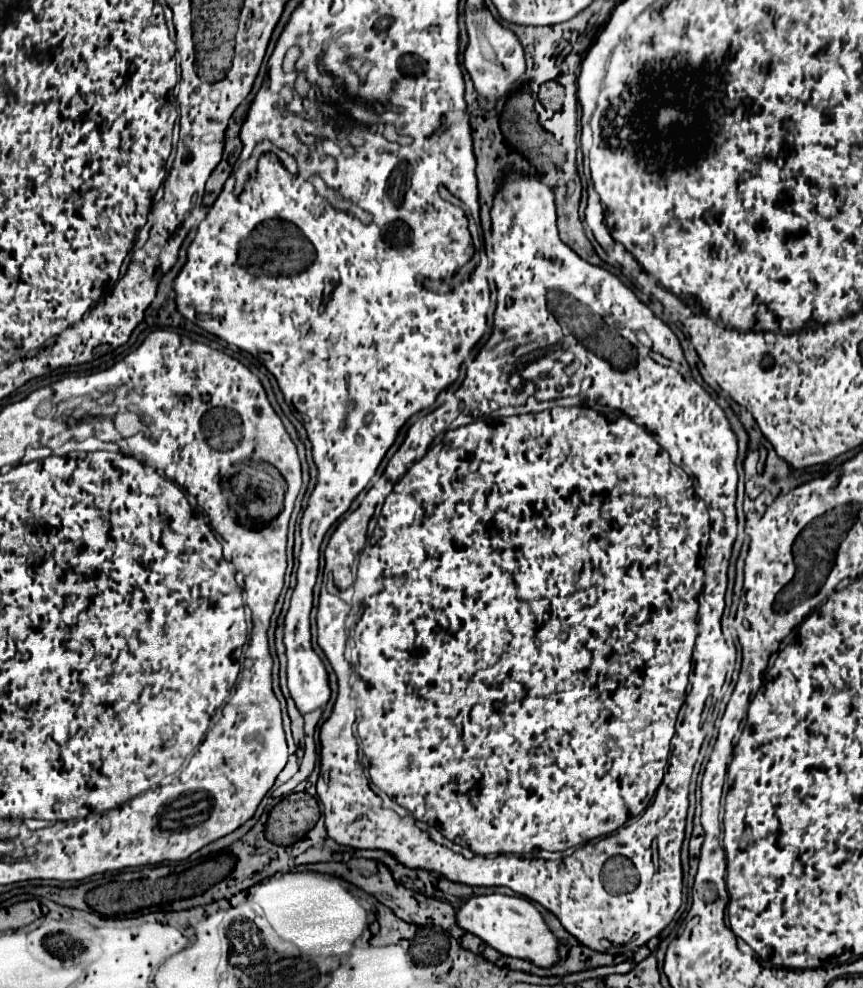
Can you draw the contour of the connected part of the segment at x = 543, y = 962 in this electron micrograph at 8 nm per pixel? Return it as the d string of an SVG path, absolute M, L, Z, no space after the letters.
M483 895L483 897L471 897L467 903L461 905L455 913L457 925L475 937L479 937L489 947L497 949L499 953L507 957L517 957L531 961L537 967L553 967L561 955L559 955L559 941L553 935L553 931L547 927L543 915L537 911L537 907L517 895Z

